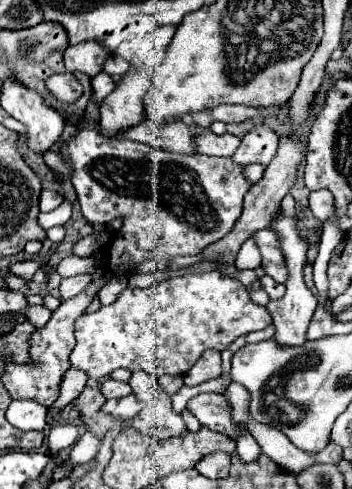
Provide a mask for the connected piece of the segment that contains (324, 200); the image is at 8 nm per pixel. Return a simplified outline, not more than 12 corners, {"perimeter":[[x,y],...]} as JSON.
{"perimeter":[[327,189],[309,195],[309,207],[321,223],[333,215],[335,199]]}

